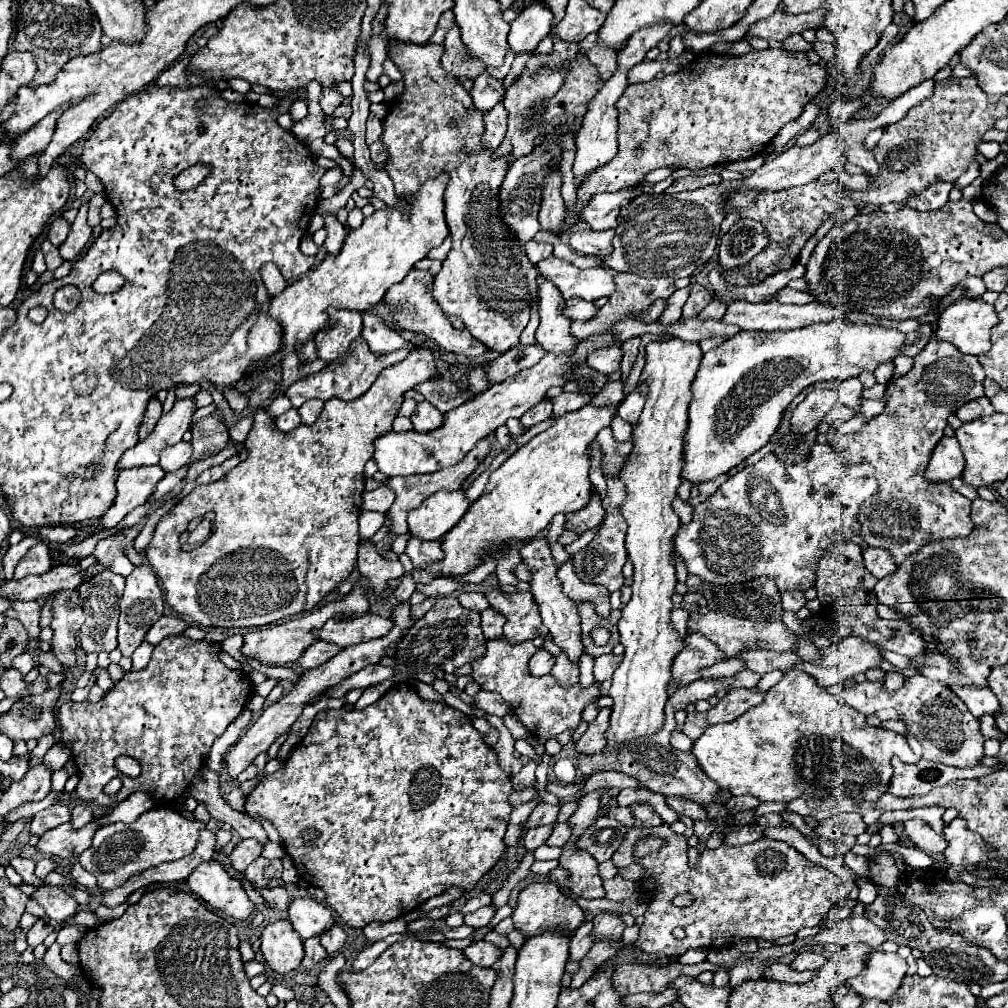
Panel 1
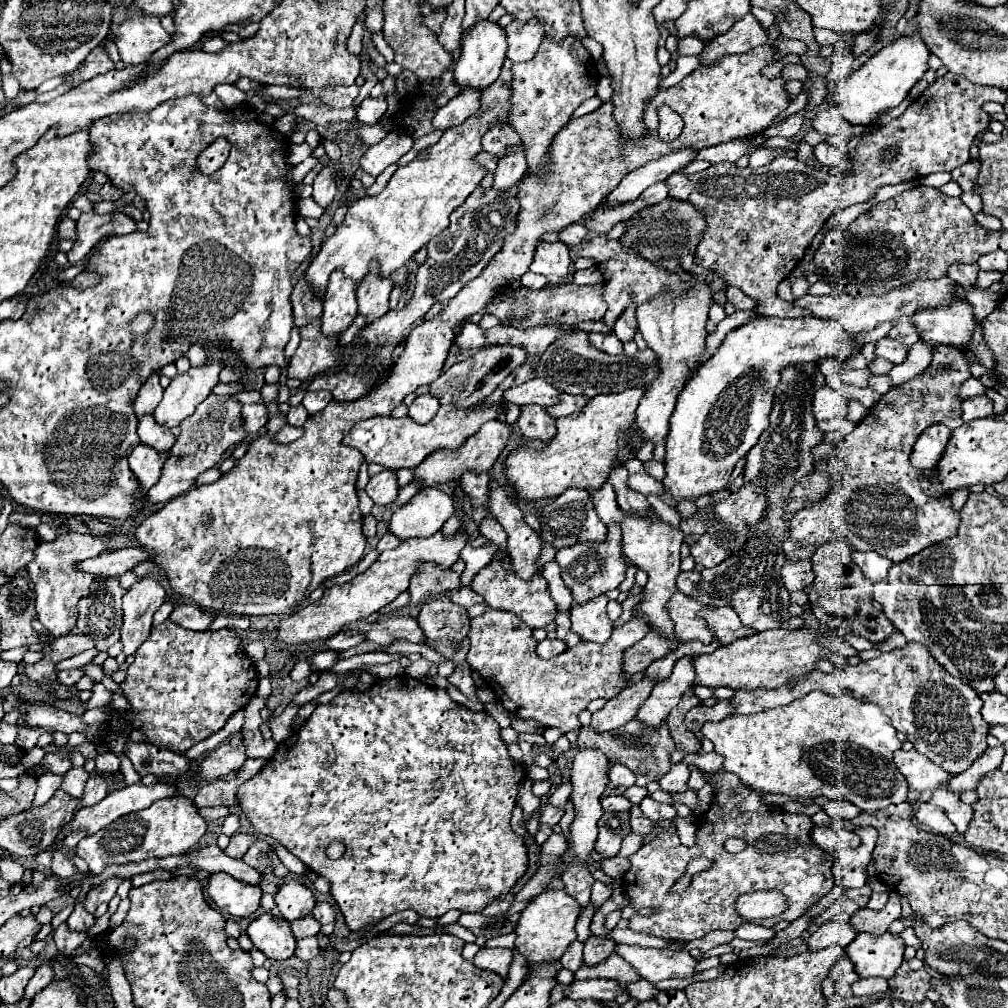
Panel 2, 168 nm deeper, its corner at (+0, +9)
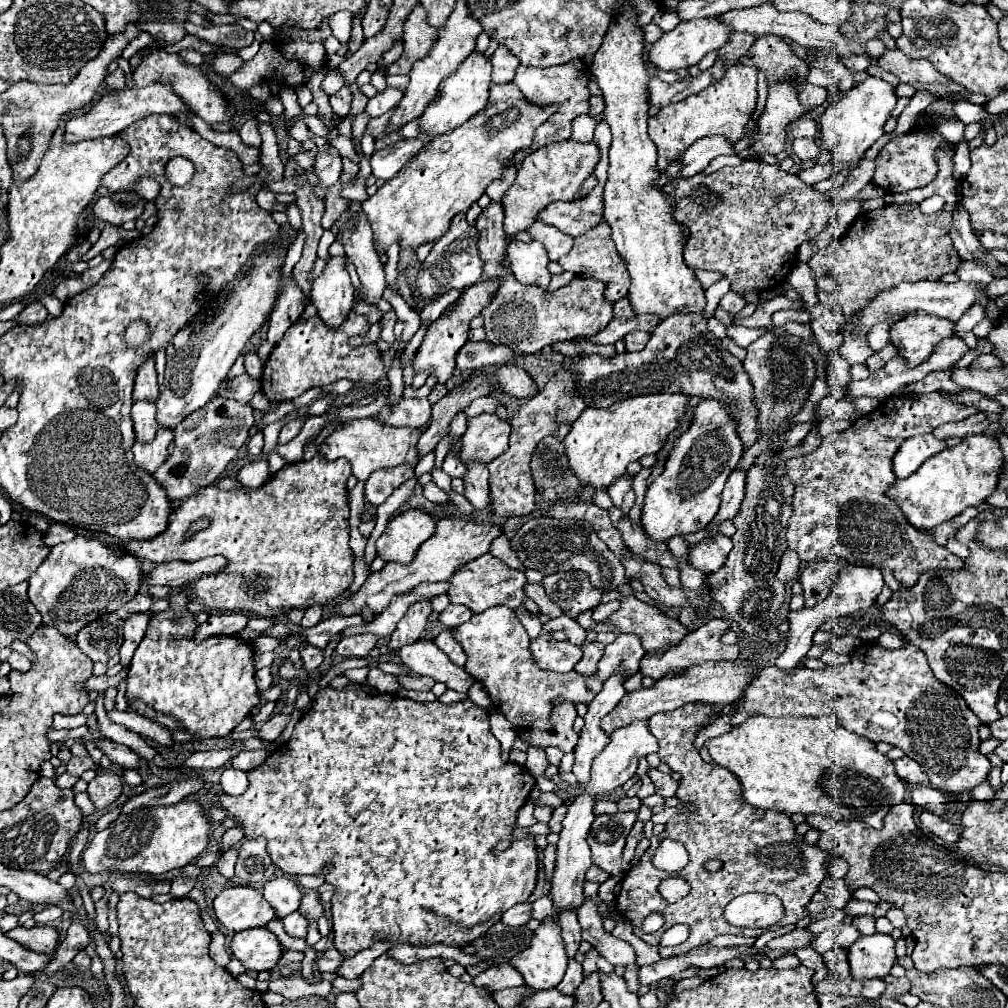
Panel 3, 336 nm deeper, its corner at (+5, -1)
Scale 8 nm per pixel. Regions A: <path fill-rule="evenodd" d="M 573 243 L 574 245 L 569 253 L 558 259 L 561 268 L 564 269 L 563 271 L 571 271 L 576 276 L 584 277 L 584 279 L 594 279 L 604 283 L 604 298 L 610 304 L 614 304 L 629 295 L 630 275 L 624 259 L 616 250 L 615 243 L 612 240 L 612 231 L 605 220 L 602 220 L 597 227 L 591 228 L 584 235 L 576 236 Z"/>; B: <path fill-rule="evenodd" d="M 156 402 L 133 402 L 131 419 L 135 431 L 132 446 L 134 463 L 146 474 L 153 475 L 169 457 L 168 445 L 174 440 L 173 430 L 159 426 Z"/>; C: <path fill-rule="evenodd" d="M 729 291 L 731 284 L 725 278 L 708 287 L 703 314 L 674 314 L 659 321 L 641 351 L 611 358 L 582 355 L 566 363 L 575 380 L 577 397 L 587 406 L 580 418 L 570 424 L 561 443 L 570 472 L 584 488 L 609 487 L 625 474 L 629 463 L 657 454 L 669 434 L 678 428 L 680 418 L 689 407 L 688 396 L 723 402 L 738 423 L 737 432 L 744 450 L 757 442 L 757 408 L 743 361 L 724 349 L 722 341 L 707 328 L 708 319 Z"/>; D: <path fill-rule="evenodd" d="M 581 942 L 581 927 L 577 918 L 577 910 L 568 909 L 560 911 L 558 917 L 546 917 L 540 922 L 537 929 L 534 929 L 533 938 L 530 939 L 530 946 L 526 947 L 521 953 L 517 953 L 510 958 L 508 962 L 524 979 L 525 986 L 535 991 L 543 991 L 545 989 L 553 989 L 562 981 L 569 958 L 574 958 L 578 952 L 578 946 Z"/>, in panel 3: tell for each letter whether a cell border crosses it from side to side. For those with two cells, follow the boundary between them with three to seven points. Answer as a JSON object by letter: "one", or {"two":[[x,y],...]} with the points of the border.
{"A":"one","B":{"two":[[159,426],[154,437],[149,442],[135,442]]},"C":{"two":[[687,396],[681,392],[667,391],[632,396],[605,407],[586,406]]},"D":{"two":[[558,917],[560,936],[568,958]]}}

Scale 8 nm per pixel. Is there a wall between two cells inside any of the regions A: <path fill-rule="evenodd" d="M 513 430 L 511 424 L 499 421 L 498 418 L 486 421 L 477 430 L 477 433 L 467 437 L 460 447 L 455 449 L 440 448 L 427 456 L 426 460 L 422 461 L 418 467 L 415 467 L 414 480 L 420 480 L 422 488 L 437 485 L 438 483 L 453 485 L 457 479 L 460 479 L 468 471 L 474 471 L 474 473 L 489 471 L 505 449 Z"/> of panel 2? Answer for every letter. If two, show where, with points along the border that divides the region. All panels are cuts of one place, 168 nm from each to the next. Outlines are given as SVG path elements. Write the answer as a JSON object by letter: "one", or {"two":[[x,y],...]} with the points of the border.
{"A":"one"}

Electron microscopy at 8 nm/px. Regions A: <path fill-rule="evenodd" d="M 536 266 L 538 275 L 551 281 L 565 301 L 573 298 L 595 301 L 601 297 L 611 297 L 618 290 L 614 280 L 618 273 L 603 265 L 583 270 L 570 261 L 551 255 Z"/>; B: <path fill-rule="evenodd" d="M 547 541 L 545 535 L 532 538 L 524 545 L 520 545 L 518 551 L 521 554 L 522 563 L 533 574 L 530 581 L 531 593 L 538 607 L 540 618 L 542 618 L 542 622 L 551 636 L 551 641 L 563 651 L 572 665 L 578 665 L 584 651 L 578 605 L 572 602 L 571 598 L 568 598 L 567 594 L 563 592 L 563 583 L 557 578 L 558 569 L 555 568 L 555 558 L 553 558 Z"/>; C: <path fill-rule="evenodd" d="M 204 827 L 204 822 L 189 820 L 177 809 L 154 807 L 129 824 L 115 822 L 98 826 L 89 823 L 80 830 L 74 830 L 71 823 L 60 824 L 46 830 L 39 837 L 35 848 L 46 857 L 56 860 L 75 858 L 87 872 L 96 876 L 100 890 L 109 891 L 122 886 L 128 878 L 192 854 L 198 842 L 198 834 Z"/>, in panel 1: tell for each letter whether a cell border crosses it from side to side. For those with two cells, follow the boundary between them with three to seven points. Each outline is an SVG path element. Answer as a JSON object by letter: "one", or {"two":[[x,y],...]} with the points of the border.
{"A":"one","B":"one","C":{"two":[[100,826],[92,835],[90,844],[77,859]]}}

